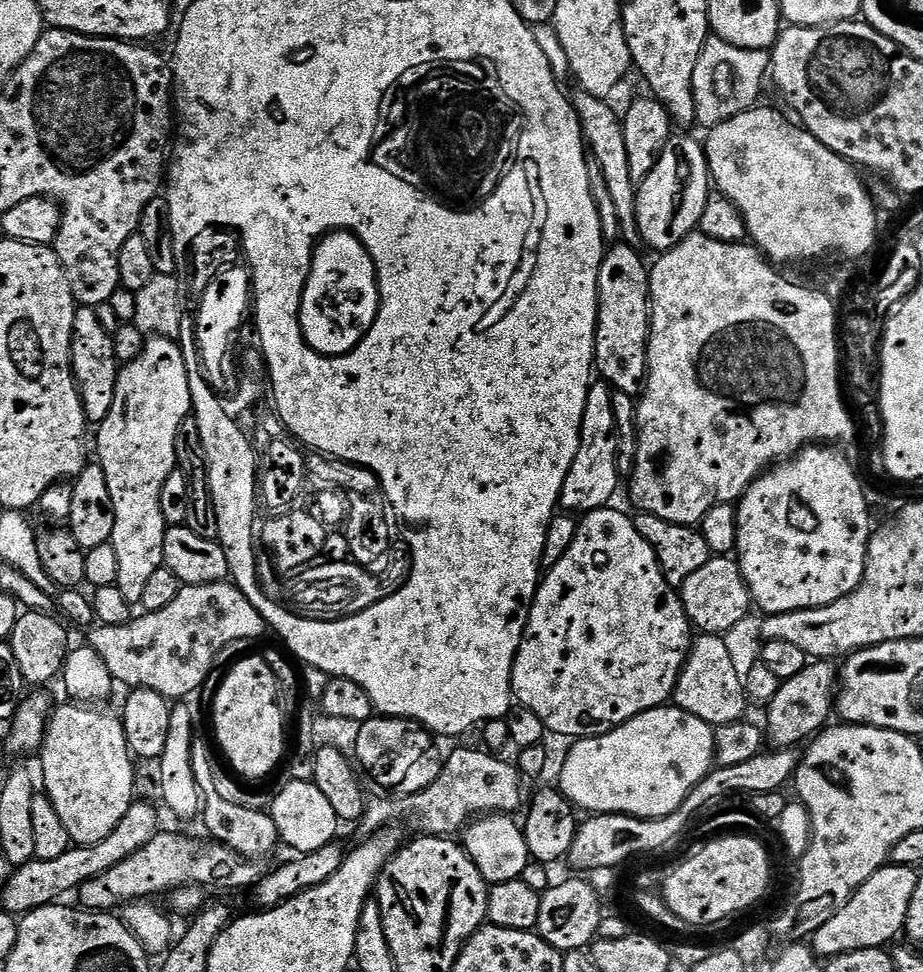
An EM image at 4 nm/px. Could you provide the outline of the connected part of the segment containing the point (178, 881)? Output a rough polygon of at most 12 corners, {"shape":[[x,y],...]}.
{"shape":[[157,831],[87,880],[79,907],[112,912],[184,885],[248,888],[270,871],[225,844]]}

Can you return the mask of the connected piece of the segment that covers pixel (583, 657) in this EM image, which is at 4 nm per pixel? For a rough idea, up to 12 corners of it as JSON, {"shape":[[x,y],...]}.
{"shape":[[587,513],[512,667],[551,735],[673,699],[694,629],[635,519]]}

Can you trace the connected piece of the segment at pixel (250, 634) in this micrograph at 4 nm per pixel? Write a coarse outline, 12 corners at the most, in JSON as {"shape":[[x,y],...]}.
{"shape":[[232,582],[95,625],[117,685],[180,702],[266,625]]}

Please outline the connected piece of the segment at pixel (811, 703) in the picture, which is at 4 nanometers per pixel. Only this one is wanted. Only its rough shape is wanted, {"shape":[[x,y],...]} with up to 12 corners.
{"shape":[[810,662],[766,709],[776,748],[811,741],[833,719],[838,668]]}

